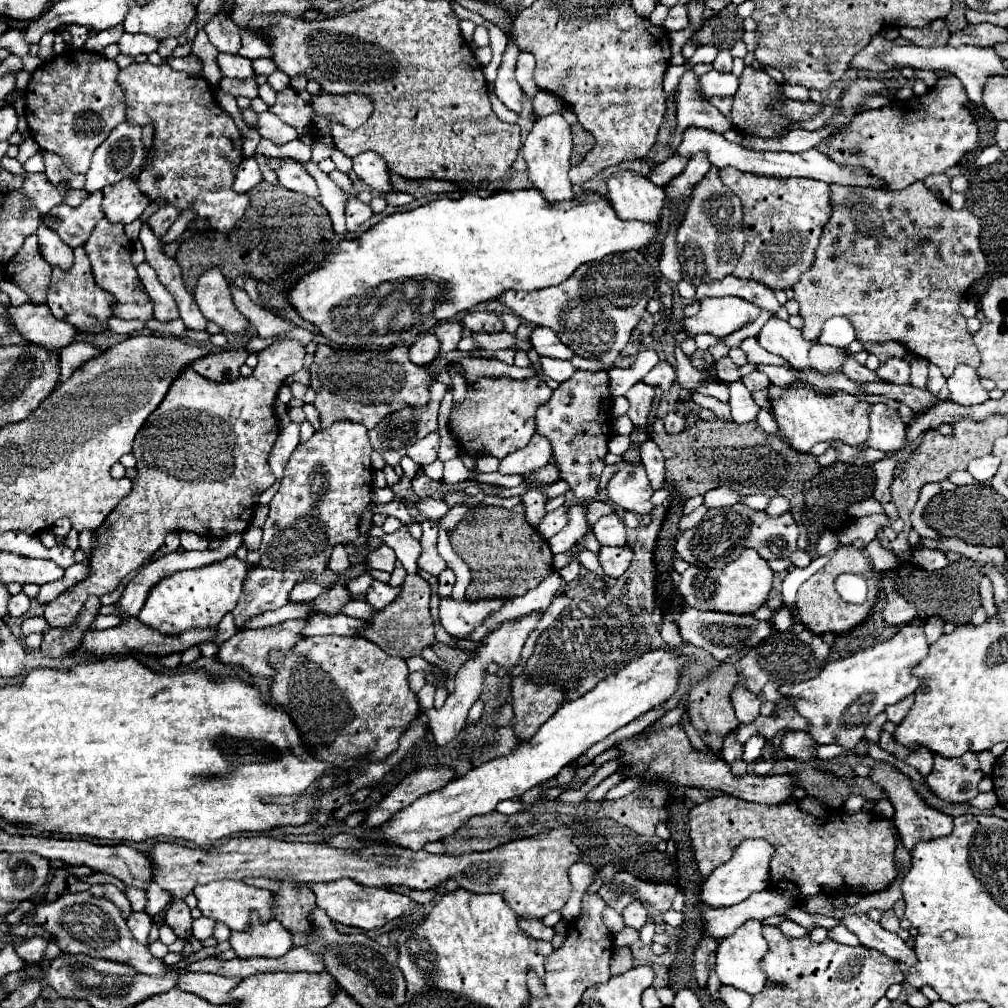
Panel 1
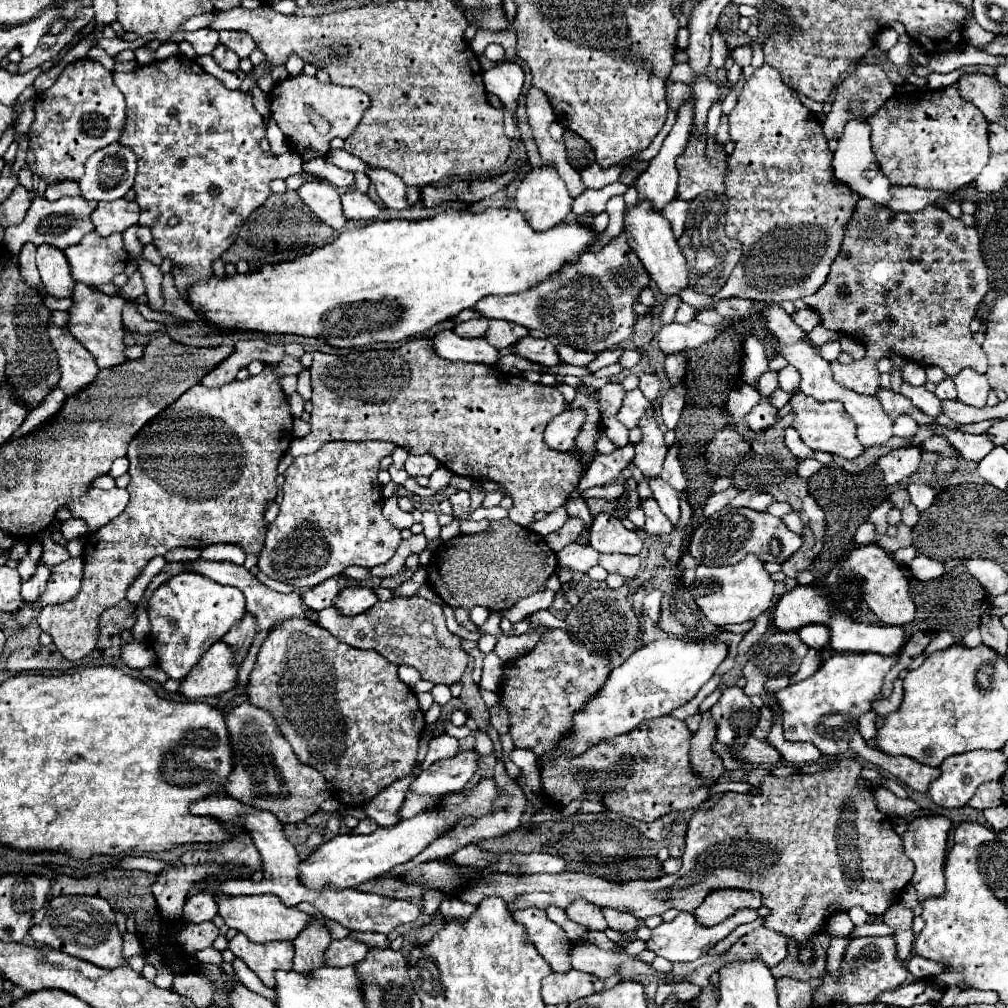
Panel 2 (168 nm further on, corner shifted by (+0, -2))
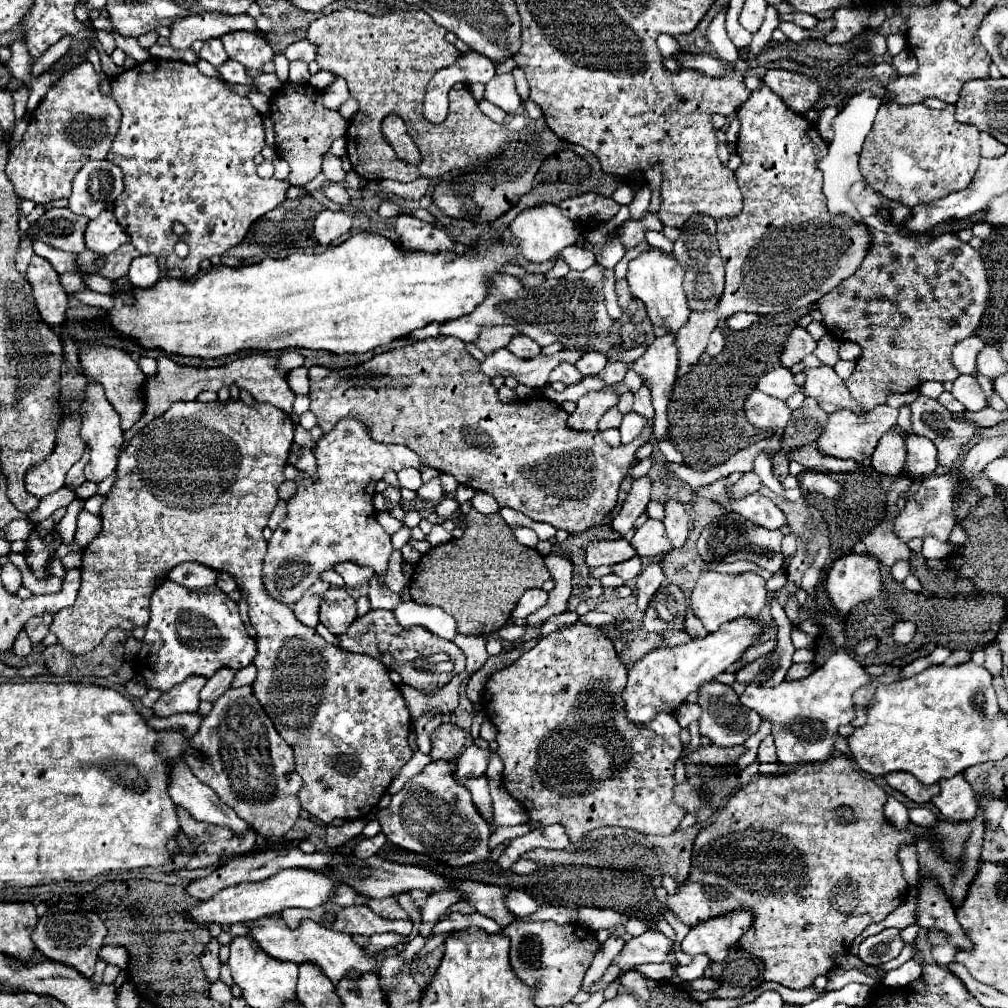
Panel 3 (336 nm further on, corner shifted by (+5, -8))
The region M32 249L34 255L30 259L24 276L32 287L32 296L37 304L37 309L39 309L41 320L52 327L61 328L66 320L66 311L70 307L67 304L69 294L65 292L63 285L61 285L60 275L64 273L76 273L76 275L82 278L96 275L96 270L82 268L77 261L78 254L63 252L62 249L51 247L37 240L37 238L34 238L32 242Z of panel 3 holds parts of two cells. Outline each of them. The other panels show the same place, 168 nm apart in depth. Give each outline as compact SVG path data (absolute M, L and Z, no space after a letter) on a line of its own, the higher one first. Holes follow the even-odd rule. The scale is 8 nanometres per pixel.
M34 238L32 242L32 249L34 254L44 257L44 260L52 265L52 268L55 269L55 272L57 272L58 275L76 273L76 275L79 275L81 278L96 275L96 270L87 270L79 265L77 261L78 254L63 252L62 249L51 247L50 245L37 240L37 238Z
M34 254L24 276L32 287L41 320L52 327L61 328L70 307L67 304L69 294L61 285L60 275L44 257Z

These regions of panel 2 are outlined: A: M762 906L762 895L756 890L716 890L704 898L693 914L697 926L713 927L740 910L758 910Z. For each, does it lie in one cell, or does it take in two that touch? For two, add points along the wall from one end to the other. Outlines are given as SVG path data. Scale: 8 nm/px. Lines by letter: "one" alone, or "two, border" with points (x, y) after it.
A: one

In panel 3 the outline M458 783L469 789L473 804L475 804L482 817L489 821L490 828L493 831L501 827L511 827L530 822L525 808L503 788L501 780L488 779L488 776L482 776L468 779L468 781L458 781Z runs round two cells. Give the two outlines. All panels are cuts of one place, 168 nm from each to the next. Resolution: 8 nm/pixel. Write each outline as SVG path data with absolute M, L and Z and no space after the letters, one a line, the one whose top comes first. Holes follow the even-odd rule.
M488 776L468 779L468 781L458 781L469 789L472 795L473 804L485 820L490 820L492 813L492 799L488 787Z
M488 779L492 799L492 813L489 820L492 830L530 822L525 808L503 788L501 780Z

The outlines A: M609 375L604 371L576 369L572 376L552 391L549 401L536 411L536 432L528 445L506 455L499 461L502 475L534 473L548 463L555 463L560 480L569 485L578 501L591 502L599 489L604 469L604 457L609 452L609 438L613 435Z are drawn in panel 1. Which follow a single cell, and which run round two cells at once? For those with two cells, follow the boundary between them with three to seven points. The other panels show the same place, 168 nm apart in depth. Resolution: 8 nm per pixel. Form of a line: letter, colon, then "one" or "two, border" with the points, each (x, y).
A: two, border (535, 433), (540, 434), (548, 441), (553, 461)

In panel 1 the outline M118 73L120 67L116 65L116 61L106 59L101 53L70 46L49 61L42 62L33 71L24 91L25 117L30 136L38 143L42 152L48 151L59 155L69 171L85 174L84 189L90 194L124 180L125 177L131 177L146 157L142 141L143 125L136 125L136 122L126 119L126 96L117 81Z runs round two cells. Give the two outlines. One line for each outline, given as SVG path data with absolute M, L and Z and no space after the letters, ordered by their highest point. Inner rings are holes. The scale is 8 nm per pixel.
M73 46L42 62L32 73L24 91L30 136L42 152L59 155L72 173L86 174L97 147L114 127L127 120L126 96L117 81L118 73L116 61Z
M136 122L120 123L112 129L103 143L94 151L92 164L89 165L85 174L86 182L84 189L92 194L104 189L107 185L124 180L125 177L131 177L134 171L142 165L146 157L146 149L142 141L143 125L136 125Z

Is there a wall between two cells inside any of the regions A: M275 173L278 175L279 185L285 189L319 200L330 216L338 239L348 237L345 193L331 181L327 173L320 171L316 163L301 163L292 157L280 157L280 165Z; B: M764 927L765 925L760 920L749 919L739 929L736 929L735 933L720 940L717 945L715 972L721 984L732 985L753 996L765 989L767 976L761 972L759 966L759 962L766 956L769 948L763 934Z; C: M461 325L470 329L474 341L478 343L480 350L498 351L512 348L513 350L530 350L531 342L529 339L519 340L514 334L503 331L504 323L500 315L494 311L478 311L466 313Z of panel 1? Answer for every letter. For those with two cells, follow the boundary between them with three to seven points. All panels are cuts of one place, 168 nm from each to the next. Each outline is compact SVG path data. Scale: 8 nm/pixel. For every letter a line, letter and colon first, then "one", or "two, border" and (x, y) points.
A: two, border (302, 163), (303, 168), (316, 183), (319, 199)
B: one
C: two, border (502, 330), (495, 332), (473, 332)

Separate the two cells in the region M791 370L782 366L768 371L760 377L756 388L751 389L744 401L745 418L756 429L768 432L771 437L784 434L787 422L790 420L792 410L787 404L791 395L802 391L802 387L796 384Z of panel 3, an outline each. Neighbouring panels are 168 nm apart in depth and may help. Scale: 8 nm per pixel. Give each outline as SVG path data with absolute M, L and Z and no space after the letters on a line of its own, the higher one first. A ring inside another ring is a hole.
M780 366L760 377L756 389L770 397L780 399L780 402L787 402L791 395L802 391L802 387L796 384L793 378L790 369Z
M753 388L744 401L745 418L756 429L768 432L771 437L784 434L792 410L787 402L770 397L759 389Z

